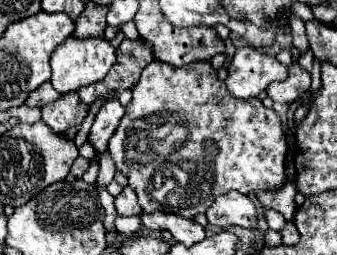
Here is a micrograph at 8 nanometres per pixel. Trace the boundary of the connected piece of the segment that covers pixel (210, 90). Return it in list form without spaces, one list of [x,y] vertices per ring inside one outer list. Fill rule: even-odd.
[[[155,59],[133,87],[133,99],[125,107],[125,115],[115,135],[109,139],[109,151],[117,169],[135,189],[145,213],[165,211],[193,219],[197,213],[205,213],[217,197],[231,189],[251,193],[285,185],[287,139],[279,115],[273,109],[263,107],[259,99],[233,99],[227,93],[225,81],[217,77],[217,71],[209,61],[173,67]]]

